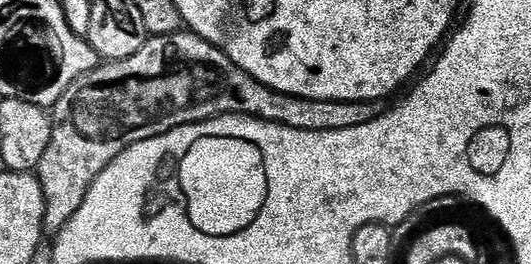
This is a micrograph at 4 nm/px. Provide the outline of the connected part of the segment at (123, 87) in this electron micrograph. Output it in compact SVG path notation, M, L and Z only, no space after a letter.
M180 29L172 35L152 35L141 45L141 49L137 49L137 53L133 53L133 57L100 62L89 73L77 77L55 103L50 112L49 145L37 168L47 214L43 218L44 228L56 233L67 226L71 215L77 213L77 209L85 201L91 182L122 151L129 149L129 145L137 145L137 141L149 141L149 137L169 133L181 125L216 119L218 115L248 115L266 123L301 129L305 133L329 133L337 129L357 129L357 125L365 125L381 117L384 110L384 104L379 101L321 101L286 95L277 89L266 87L240 69L224 51L217 50L212 43L206 43L190 29Z

